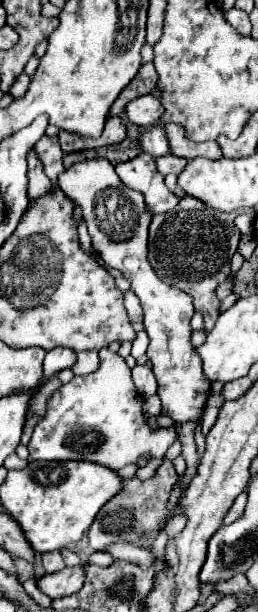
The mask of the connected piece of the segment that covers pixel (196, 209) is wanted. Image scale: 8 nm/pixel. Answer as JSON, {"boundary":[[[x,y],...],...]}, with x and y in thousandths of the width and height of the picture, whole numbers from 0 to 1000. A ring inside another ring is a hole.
{"boundary":[[[713,322],[667,345],[589,355],[581,364],[574,426],[589,440],[620,456],[752,485],[752,505],[791,515],[798,544],[829,534],[853,515],[837,469],[876,456],[876,446],[891,446],[891,423],[930,394],[930,377],[907,368],[915,351],[922,345],[860,348],[760,322]]]}

